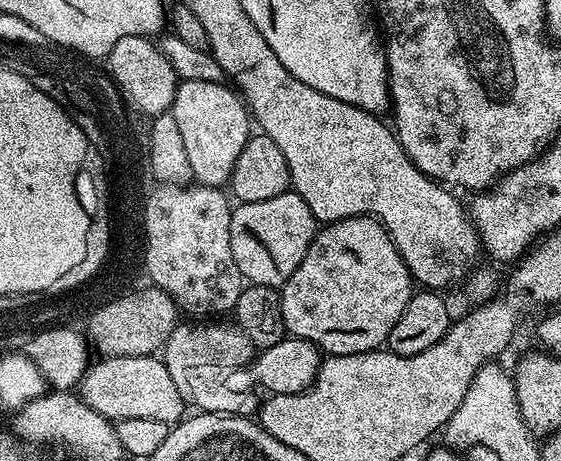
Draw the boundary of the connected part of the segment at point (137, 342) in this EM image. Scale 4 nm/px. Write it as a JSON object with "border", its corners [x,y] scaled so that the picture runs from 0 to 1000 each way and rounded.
{"border":[[[248,623],[230,649],[210,653],[169,683],[168,735],[191,772],[271,772],[291,761],[296,735],[321,701],[321,668],[296,633],[278,623]]]}

